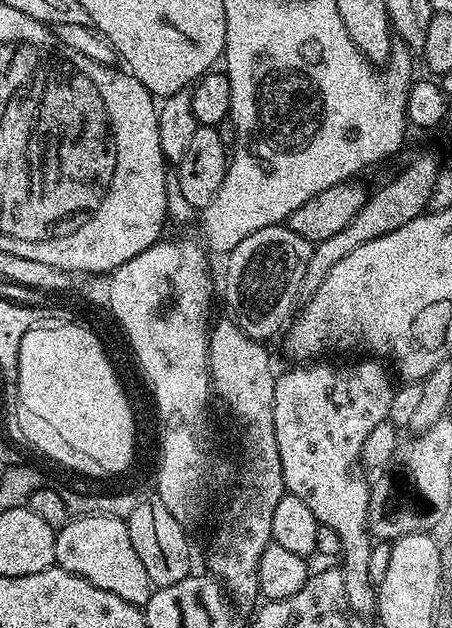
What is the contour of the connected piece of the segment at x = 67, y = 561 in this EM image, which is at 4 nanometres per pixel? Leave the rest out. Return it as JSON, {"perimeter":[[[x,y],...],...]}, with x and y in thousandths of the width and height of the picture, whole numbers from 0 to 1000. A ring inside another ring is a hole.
{"perimeter":[[[177,820],[126,841],[119,860],[124,861],[119,893],[126,901],[139,903],[150,912],[168,912],[186,919],[186,925],[212,932],[212,938],[252,944],[257,951],[265,951],[265,957],[290,960],[294,967],[321,968],[332,954],[336,930],[327,912],[319,908],[319,900],[310,895],[308,884],[301,882],[301,874],[292,874],[292,855],[283,855],[274,826],[237,820]]]}

